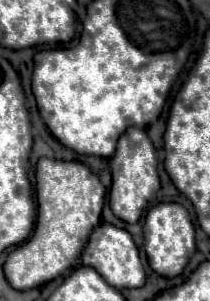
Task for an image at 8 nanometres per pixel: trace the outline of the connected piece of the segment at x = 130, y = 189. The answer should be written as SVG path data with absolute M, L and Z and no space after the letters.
M129 127L125 131L125 137L121 137L121 141L117 143L117 153L111 157L111 173L113 173L113 185L111 185L109 203L113 213L125 223L137 223L151 195L159 189L155 147L149 135L145 133L145 129Z

